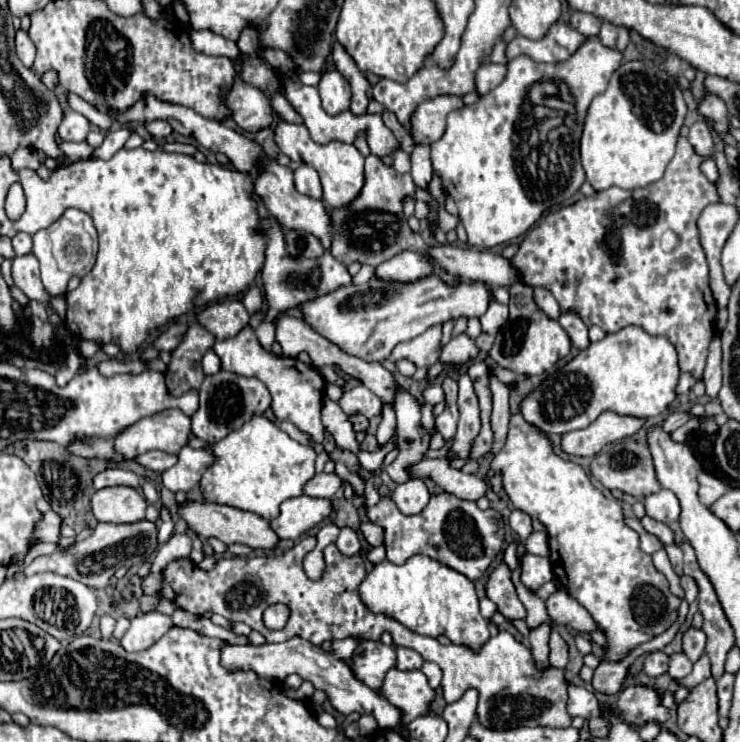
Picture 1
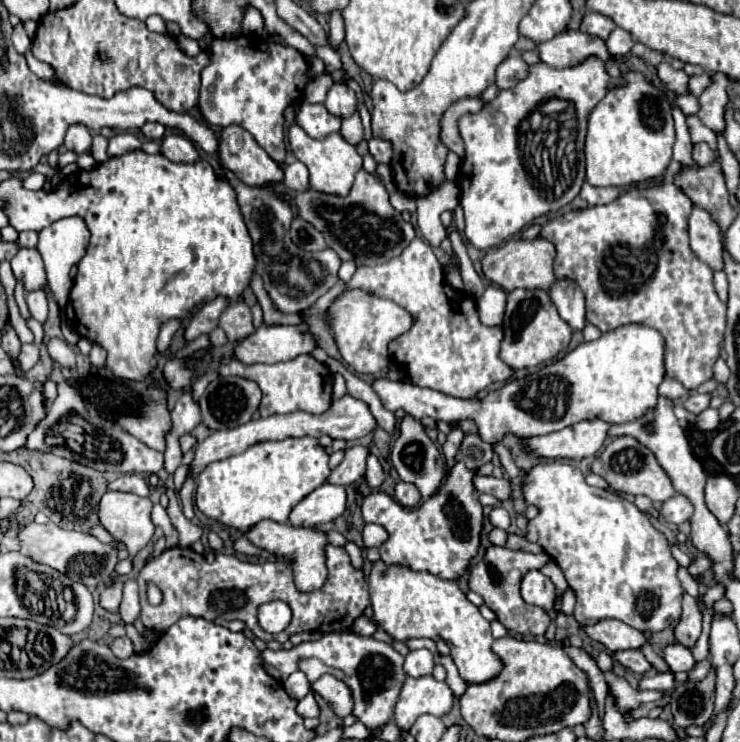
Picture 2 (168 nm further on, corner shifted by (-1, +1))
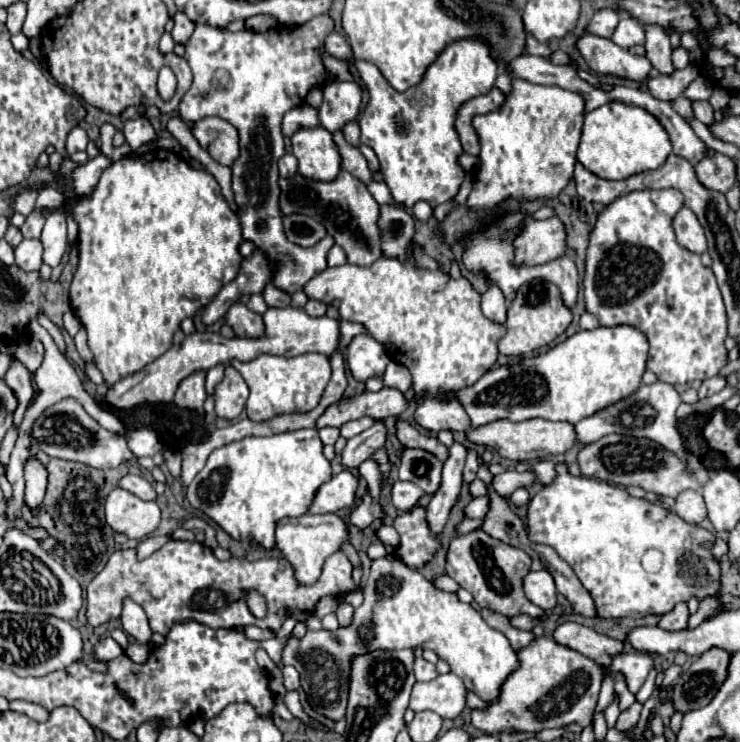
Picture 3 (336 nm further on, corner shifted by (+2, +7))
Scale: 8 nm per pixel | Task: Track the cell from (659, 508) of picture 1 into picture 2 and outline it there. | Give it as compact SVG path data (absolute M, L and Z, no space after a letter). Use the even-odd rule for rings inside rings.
M677 494L675 498L669 498L669 500L663 502L661 514L671 524L683 524L683 522L691 520L691 516L693 516L693 504L689 502L687 496Z

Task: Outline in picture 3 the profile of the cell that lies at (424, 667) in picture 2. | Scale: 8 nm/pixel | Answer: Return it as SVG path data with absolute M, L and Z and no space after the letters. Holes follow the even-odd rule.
M416 658L414 660L414 674L416 674L416 680L432 680L432 678L438 676L434 664L430 664L424 658Z

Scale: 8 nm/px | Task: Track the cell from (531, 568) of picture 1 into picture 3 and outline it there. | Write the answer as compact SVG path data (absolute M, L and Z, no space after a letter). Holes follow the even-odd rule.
M548 570L528 572L524 578L524 594L526 598L540 606L542 610L550 610L556 606L556 584Z

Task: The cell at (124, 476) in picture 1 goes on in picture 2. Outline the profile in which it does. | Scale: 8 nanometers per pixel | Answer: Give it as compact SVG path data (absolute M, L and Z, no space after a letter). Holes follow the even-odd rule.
M125 474L125 476L119 476L115 482L111 482L109 490L133 492L133 494L137 494L137 496L149 496L149 482L147 482L145 476Z

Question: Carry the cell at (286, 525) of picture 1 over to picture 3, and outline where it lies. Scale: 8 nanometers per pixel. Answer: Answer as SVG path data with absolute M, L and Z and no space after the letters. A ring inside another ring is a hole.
M342 470L340 474L332 476L318 488L308 512L328 514L328 512L338 512L342 508L350 508L356 498L356 488L358 488L358 478L350 470Z

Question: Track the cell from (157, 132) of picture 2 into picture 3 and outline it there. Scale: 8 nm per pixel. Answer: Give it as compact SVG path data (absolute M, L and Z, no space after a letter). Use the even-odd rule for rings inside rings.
M144 116L134 118L134 120L126 120L122 132L124 132L126 142L128 142L128 146L132 148L132 152L138 150L142 144L146 144L146 142L150 142L150 140L156 138L152 124L150 124L148 118L144 118Z

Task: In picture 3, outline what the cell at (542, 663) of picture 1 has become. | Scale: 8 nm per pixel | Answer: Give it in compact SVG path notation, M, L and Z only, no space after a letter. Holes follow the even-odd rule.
M474 530L466 536L456 536L450 542L446 572L450 578L454 578L462 588L466 588L474 596L480 608L490 608L508 618L526 614L530 618L542 620L544 610L536 608L522 592L522 578L530 572L530 562L532 560L524 550L494 540L484 530Z

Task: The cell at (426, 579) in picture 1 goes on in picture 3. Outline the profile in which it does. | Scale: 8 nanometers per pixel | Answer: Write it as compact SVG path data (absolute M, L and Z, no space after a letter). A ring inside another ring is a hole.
M378 558L372 560L370 576L364 586L364 602L354 612L354 624L348 628L338 630L318 630L318 632L306 632L302 640L290 638L282 652L282 662L288 666L292 664L300 672L300 684L304 692L308 694L308 700L312 708L320 714L324 714L330 720L340 720L346 714L346 702L348 702L348 676L350 676L350 660L356 654L364 654L370 650L400 650L400 648L432 648L438 658L446 660L450 664L450 670L462 678L464 686L472 692L476 692L484 702L496 700L498 690L506 676L518 666L518 658L514 648L508 644L508 638L496 630L492 630L478 610L474 610L470 604L460 602L460 598L452 592L444 592L434 586L434 582L426 580L418 570L408 568L400 560L388 560Z

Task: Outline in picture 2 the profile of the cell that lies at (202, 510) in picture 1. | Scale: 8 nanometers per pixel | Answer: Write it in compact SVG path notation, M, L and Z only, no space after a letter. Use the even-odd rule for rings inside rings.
M263 520L257 526L253 526L245 536L257 548L263 548L271 554L277 554L277 556L283 556L285 560L289 560L289 564L293 568L295 586L299 592L313 592L325 584L325 580L327 580L325 546L329 544L325 532L321 532L317 528L299 528L299 526L291 526L291 524L279 524L273 520Z

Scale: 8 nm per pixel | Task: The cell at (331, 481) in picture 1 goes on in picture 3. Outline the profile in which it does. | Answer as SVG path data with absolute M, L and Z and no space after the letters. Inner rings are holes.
M376 422L372 428L364 430L362 434L348 440L344 452L342 452L342 466L348 470L358 468L364 460L372 456L378 448L384 446L386 440L386 428L382 422Z

